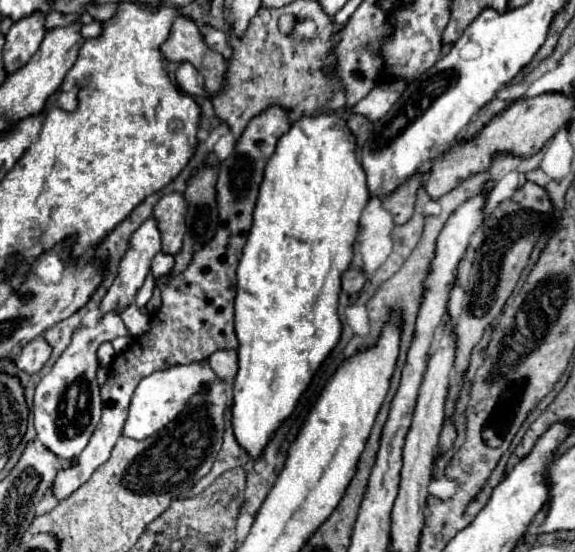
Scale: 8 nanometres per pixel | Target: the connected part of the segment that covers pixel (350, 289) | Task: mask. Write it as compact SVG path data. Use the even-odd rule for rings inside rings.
M348 269L344 275L342 275L342 289L348 293L348 295L356 295L366 283L366 273L362 269Z

